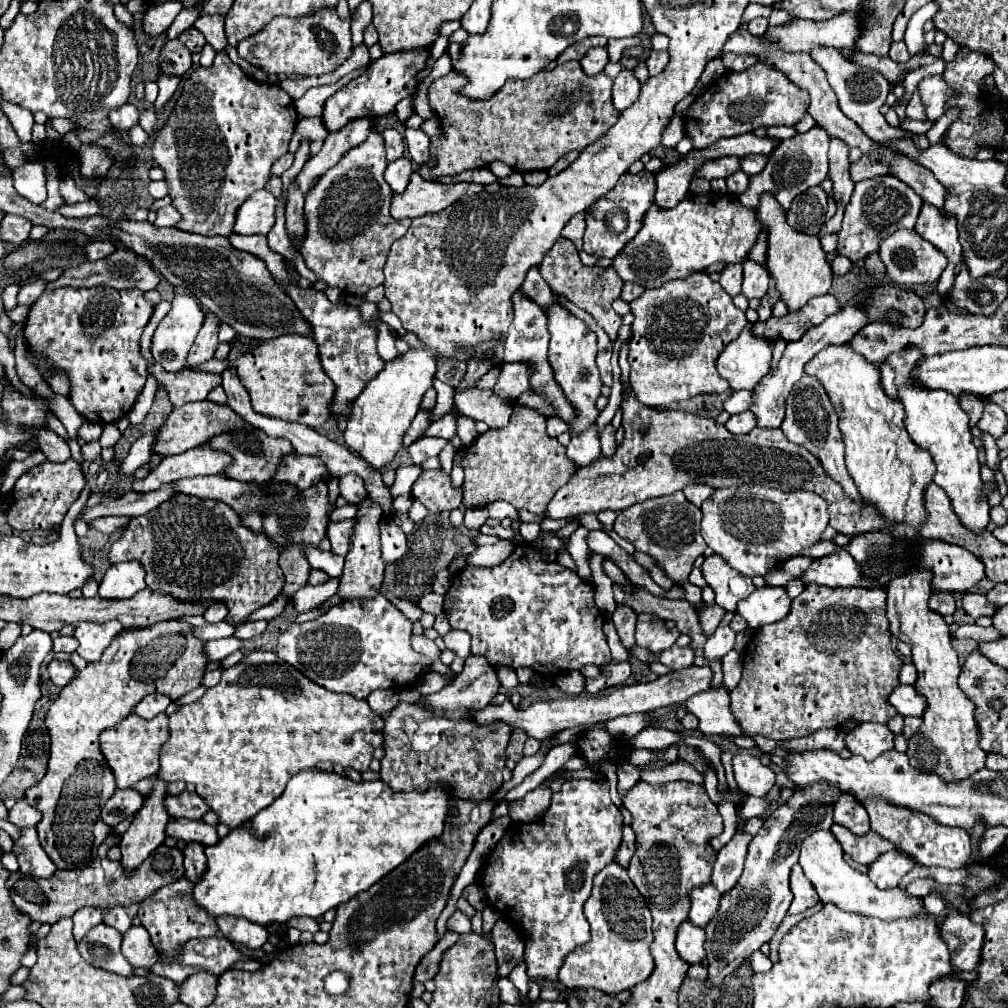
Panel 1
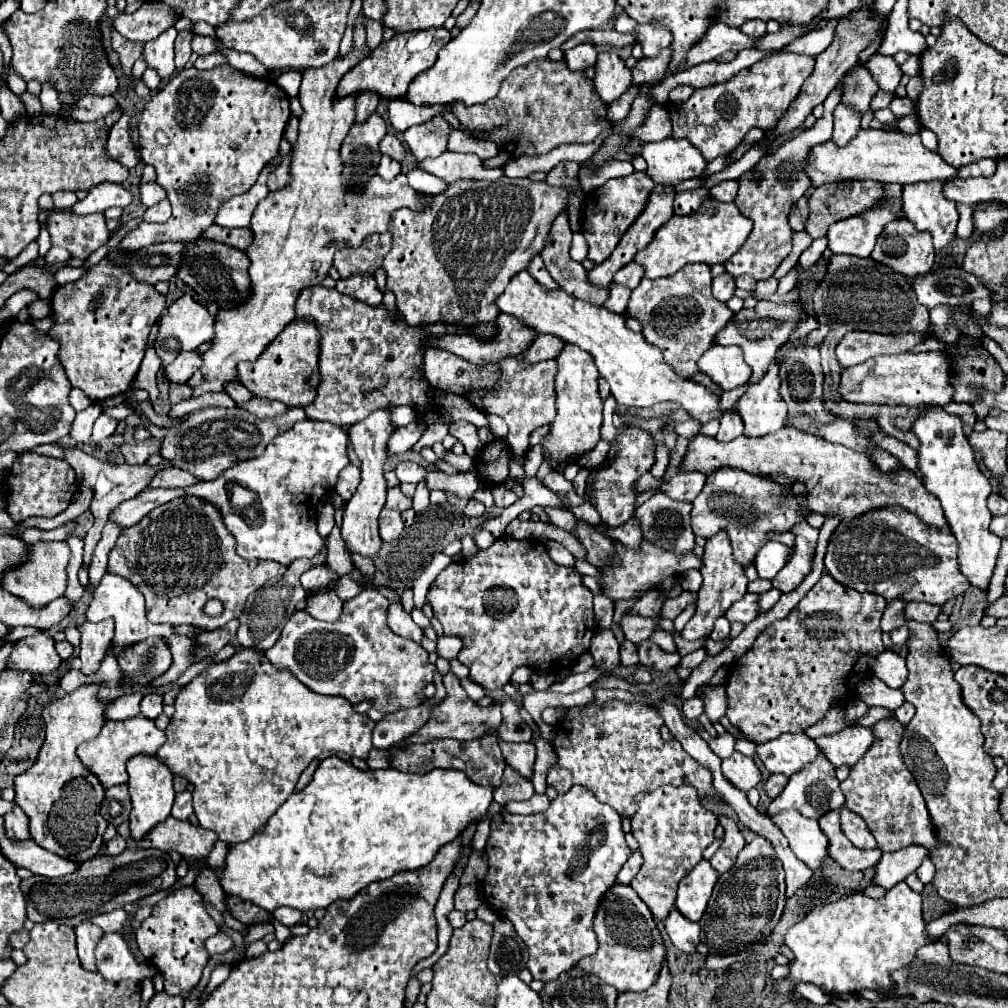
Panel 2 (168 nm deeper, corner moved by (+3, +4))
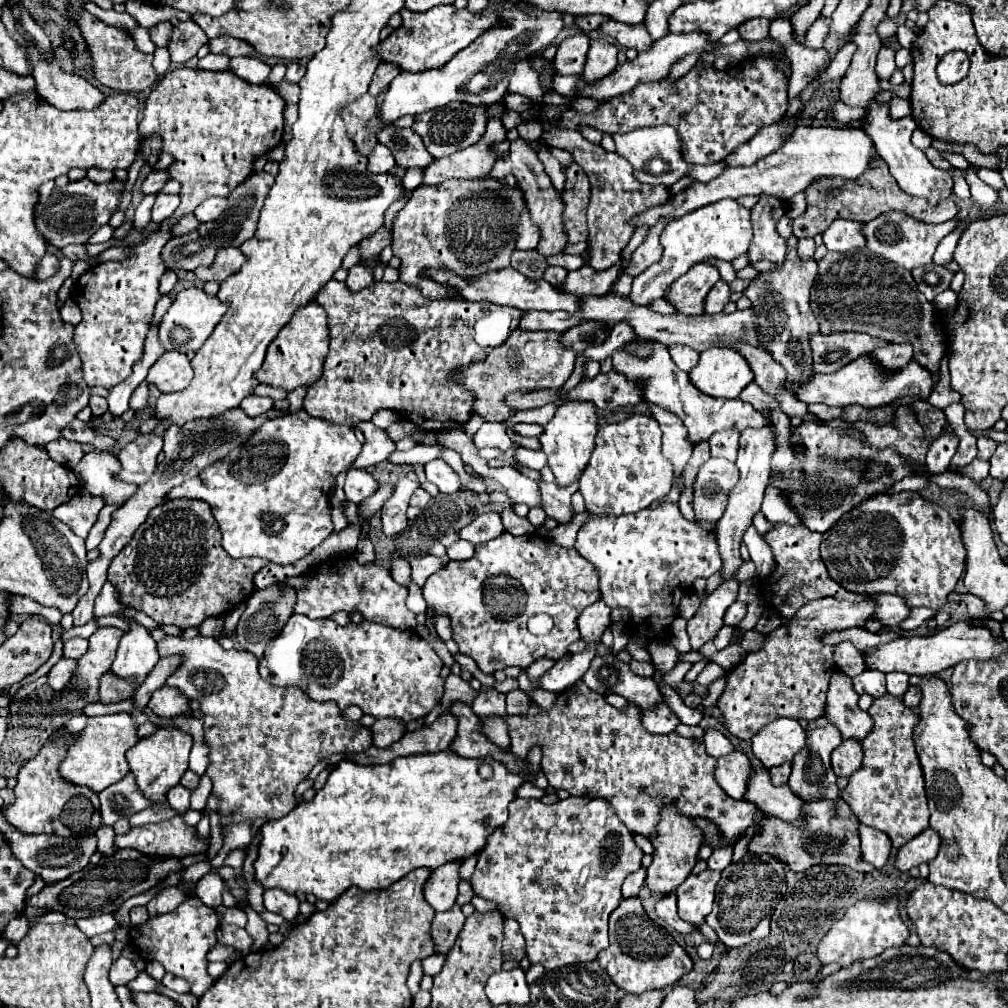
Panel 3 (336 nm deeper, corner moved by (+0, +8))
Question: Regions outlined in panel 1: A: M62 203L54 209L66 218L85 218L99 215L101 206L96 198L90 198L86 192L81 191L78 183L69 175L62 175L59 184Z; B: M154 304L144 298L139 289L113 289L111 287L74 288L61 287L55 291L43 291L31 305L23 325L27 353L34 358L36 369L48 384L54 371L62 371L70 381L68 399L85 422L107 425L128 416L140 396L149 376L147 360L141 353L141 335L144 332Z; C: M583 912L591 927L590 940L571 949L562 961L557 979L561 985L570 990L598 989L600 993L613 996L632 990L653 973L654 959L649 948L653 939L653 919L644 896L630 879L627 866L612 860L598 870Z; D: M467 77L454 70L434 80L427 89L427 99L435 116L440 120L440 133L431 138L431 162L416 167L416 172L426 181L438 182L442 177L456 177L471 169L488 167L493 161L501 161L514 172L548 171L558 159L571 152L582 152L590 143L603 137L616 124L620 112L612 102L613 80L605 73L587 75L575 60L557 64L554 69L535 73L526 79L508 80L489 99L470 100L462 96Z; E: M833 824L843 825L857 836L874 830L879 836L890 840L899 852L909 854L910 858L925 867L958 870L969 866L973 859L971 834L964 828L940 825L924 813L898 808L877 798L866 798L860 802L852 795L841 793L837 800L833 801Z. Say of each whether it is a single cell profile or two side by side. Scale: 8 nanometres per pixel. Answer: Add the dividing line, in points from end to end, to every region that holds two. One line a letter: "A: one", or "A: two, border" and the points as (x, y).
A: two, border (90, 198), (72, 204), (62, 202)
B: one
C: one
D: one
E: two, border (861, 802), (869, 817), (871, 829)

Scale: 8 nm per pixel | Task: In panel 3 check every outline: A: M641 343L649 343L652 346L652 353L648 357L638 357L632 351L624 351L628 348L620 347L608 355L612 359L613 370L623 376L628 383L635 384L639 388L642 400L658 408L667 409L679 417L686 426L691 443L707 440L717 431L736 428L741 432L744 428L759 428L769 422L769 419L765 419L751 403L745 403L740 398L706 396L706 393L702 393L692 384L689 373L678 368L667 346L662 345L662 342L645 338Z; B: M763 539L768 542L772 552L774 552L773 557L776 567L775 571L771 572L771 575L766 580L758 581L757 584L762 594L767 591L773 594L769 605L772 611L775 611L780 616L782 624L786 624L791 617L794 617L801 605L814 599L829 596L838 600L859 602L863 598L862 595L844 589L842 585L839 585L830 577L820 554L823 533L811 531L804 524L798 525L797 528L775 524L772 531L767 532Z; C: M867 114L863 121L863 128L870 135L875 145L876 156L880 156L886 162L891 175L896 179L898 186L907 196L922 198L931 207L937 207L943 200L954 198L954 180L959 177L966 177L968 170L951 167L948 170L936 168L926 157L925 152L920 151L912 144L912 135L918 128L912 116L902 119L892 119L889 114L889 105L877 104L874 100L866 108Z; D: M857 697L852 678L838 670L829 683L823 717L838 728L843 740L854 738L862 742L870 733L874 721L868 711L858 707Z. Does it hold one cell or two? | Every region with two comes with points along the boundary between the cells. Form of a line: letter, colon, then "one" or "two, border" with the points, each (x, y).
A: one
B: one
C: one
D: one

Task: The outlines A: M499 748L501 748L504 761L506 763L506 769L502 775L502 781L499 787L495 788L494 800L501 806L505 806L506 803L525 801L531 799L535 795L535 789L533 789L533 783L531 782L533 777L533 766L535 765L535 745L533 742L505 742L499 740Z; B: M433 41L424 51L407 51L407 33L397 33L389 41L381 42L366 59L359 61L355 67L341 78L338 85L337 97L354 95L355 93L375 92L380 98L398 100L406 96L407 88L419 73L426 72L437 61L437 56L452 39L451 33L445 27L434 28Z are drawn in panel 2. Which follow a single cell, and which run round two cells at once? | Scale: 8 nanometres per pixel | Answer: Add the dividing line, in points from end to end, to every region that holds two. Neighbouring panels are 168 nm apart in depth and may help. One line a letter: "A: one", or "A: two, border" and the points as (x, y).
A: two, border (506, 766), (510, 766), (530, 781)
B: one

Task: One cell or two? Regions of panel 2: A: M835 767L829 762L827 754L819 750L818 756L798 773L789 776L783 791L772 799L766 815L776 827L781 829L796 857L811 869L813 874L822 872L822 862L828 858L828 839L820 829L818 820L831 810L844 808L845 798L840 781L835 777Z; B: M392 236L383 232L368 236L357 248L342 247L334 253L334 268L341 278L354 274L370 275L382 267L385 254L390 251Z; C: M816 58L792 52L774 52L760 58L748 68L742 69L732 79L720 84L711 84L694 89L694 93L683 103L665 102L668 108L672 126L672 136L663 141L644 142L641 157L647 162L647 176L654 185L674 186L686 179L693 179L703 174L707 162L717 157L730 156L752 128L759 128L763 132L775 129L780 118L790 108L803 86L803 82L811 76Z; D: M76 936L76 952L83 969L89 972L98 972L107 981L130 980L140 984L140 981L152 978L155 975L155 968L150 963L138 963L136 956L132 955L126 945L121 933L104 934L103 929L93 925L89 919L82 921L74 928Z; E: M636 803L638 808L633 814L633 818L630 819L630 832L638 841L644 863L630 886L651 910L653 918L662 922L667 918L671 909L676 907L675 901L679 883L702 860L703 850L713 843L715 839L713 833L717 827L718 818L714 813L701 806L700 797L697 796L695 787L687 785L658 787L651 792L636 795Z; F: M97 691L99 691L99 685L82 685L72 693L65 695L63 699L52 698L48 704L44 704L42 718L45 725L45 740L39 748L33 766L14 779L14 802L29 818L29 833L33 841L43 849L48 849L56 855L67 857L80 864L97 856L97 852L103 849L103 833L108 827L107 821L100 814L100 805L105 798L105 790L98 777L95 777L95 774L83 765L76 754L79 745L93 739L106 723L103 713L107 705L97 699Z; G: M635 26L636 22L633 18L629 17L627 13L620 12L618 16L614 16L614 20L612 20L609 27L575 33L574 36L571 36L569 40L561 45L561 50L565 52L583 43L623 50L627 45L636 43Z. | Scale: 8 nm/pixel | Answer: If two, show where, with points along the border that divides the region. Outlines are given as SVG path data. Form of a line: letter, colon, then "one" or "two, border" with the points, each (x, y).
A: two, border (770, 816), (779, 810), (793, 807), (804, 816), (813, 817), (817, 820)
B: one
C: two, border (671, 136), (674, 138), (686, 138), (708, 161)
D: two, border (104, 934), (95, 945), (94, 951), (95, 968), (98, 971)
E: one
F: one
G: two, border (610, 26), (619, 32), (630, 32), (635, 36)

